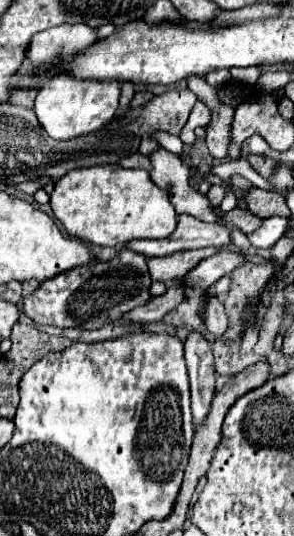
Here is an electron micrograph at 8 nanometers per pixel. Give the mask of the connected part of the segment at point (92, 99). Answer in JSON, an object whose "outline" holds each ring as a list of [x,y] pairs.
{"outline":[[[63,77],[61,83],[49,83],[45,91],[35,99],[35,115],[45,133],[57,141],[69,141],[87,133],[95,133],[107,125],[117,111],[121,95],[121,85],[117,83],[97,83],[97,81],[73,81]]]}

